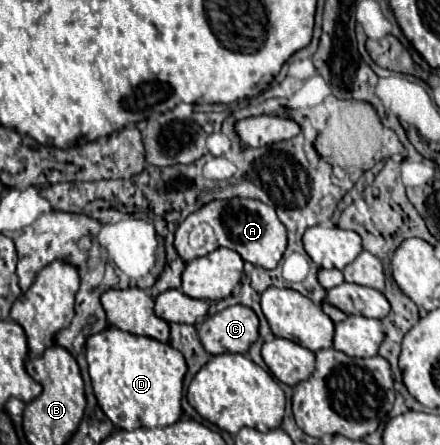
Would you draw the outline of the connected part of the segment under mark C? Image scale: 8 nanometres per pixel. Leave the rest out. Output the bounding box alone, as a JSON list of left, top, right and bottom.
[198,305,258,355]

